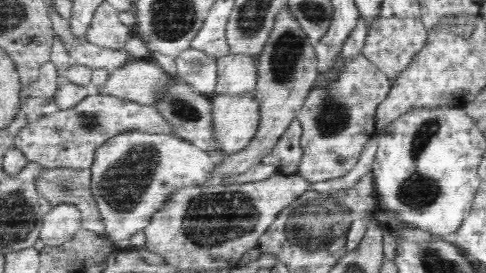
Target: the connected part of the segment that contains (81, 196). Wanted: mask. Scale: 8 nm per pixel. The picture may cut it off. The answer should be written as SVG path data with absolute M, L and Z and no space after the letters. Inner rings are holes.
M42 166L42 173L36 179L37 191L50 202L50 209L60 204L76 206L81 213L84 230L103 235L104 222L91 190L89 169L48 169Z

